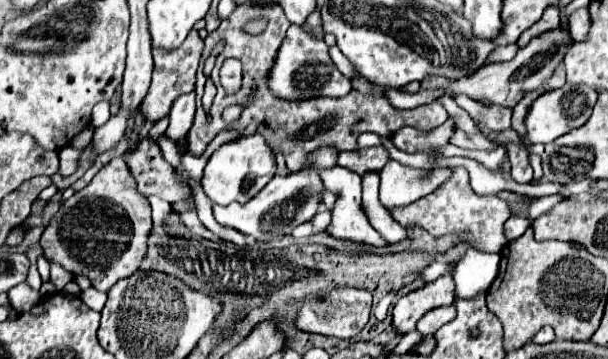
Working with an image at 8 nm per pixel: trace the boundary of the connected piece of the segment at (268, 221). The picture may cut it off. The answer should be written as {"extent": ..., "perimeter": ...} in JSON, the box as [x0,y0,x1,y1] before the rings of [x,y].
{"extent":[213,147,337,241],"perimeter":[[[331,147],[319,149],[311,155],[311,167],[299,171],[299,173],[291,173],[287,177],[273,177],[249,203],[239,205],[239,203],[231,203],[231,205],[213,205],[213,215],[215,221],[223,227],[231,227],[243,235],[253,237],[255,241],[271,241],[273,237],[283,237],[289,235],[297,225],[309,221],[319,205],[321,205],[321,193],[323,183],[317,175],[319,169],[331,169],[337,163],[337,151],[331,151]]]}

